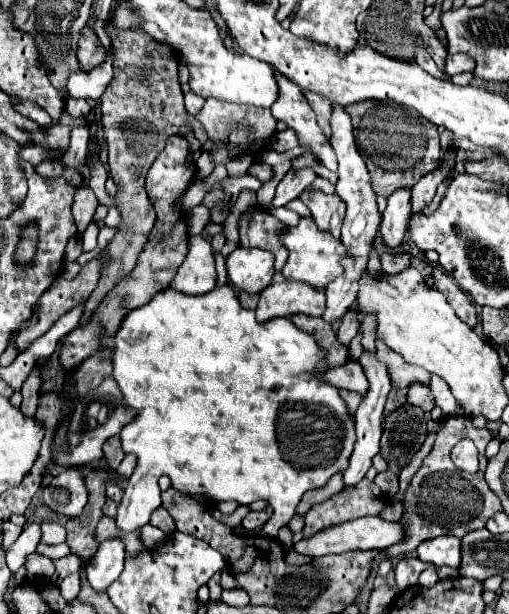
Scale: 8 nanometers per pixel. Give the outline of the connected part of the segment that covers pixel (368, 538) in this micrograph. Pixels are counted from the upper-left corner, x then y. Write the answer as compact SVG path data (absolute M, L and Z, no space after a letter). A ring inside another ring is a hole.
M362 516L360 520L348 520L344 524L334 524L332 528L324 528L324 532L316 532L316 536L302 538L294 544L294 550L306 556L326 556L326 554L344 554L350 550L382 550L396 542L400 542L404 530L398 522L386 522L378 516Z

